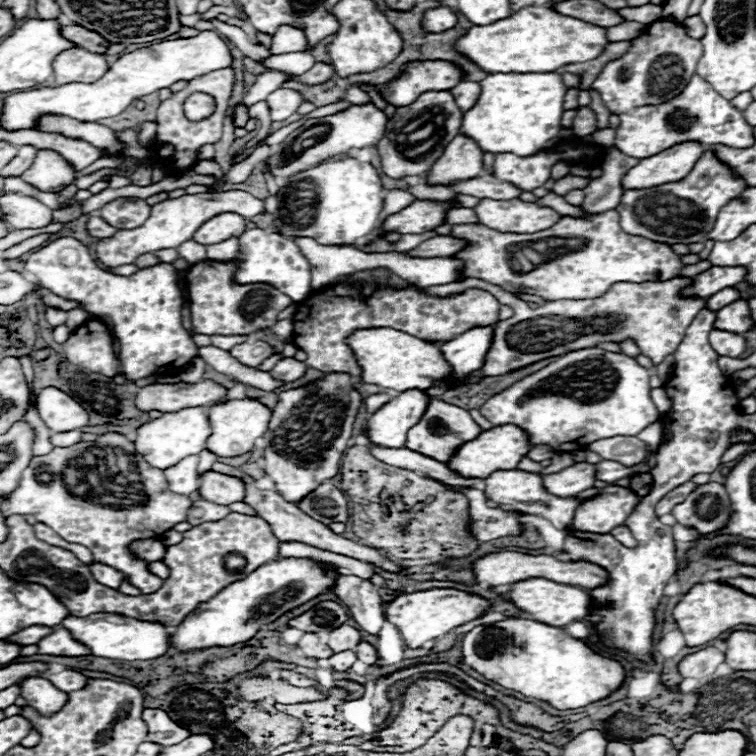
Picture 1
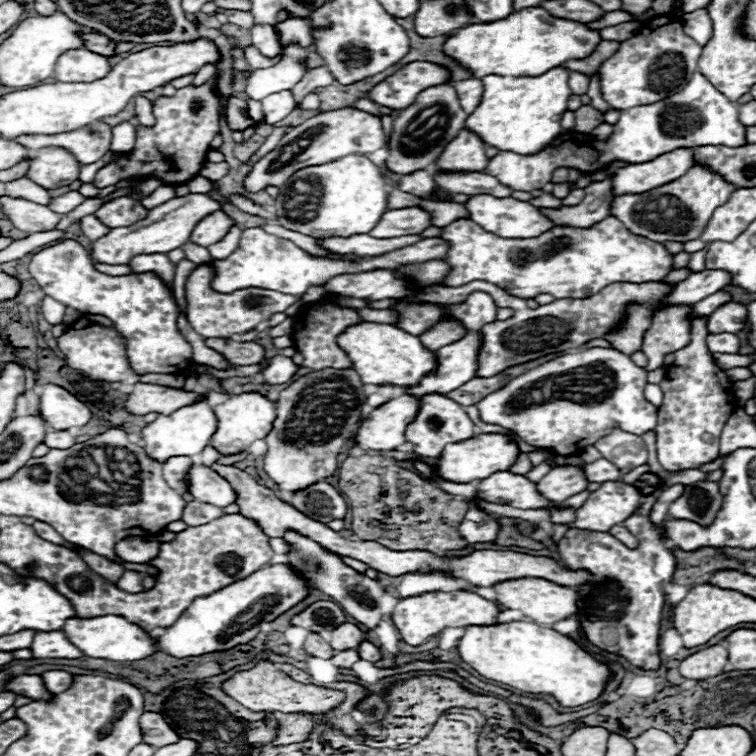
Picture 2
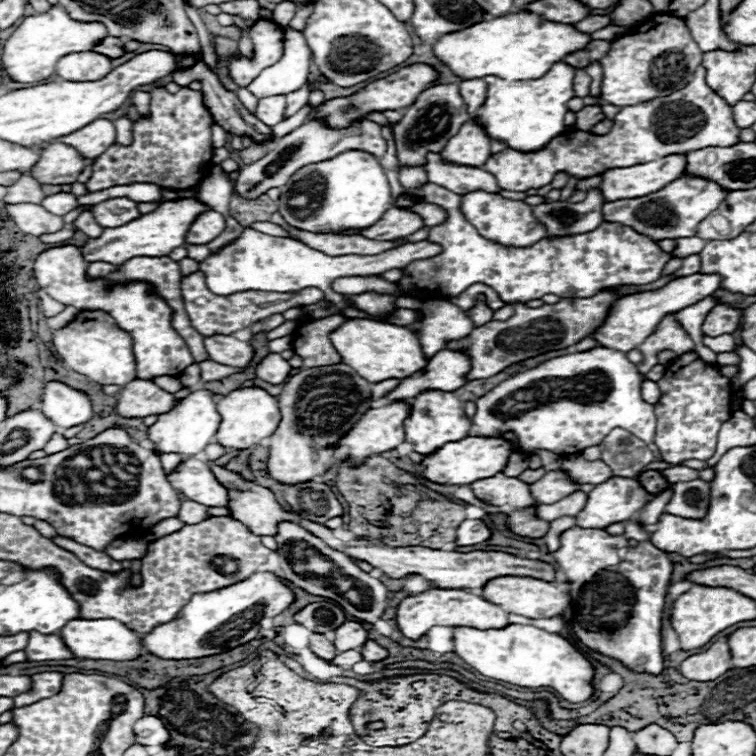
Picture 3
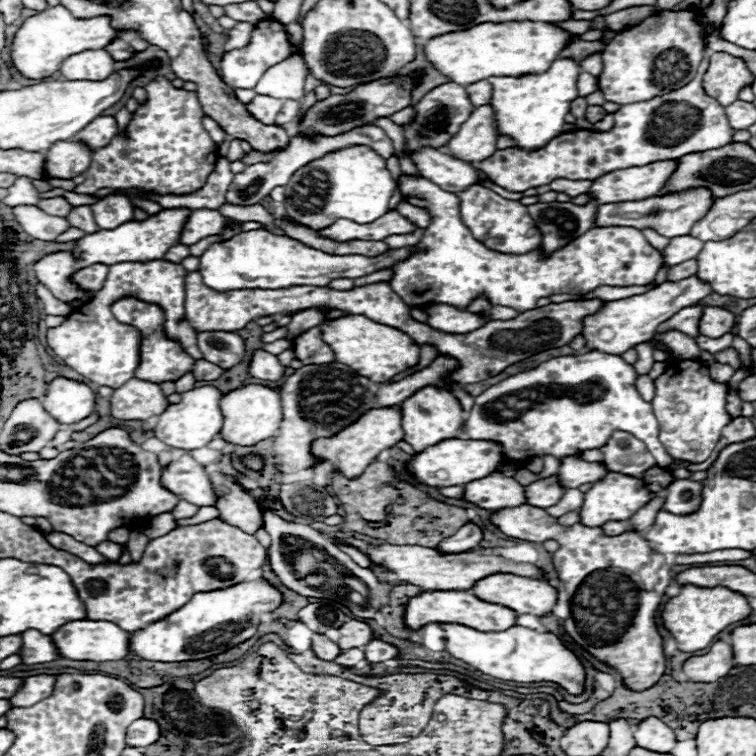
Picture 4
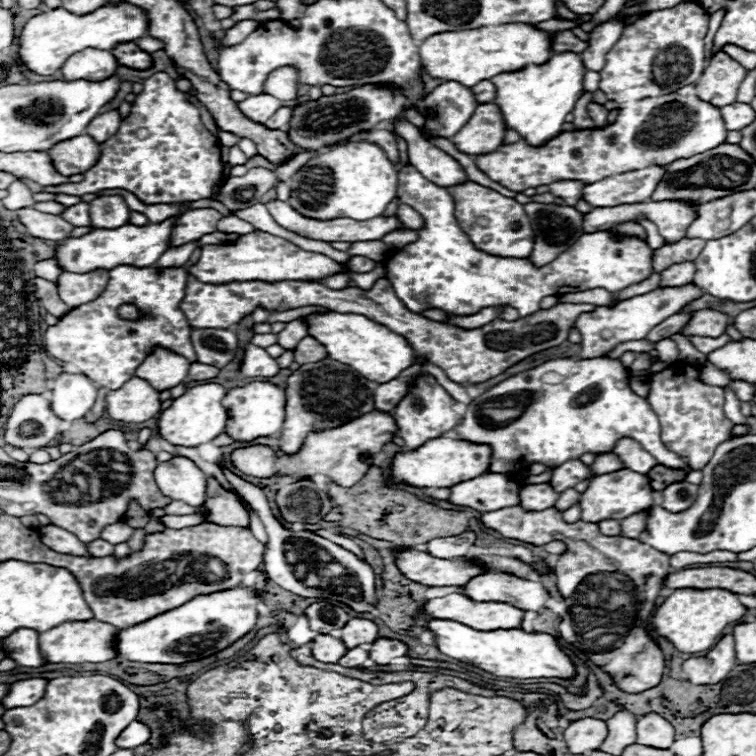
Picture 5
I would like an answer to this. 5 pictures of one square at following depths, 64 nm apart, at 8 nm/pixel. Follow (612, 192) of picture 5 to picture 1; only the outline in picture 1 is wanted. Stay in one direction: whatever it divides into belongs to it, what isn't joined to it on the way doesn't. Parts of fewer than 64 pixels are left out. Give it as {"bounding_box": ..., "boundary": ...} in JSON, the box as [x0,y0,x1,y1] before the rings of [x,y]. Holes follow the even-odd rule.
{"bounding_box":[622,142,704,190],"boundary":[[[680,142],[652,158],[644,158],[628,170],[622,186],[626,190],[644,190],[668,182],[678,182],[686,178],[698,158],[704,154],[704,146],[700,142]]]}

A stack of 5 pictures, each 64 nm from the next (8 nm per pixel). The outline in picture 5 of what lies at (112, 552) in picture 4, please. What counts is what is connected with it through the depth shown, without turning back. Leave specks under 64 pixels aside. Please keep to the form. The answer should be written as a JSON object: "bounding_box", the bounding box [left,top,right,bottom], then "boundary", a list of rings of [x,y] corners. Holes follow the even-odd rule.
{"bounding_box":[88,540,114,558],"boundary":[[[100,540],[100,542],[92,542],[88,544],[88,552],[96,558],[104,558],[104,556],[114,556],[114,546],[106,540]]]}

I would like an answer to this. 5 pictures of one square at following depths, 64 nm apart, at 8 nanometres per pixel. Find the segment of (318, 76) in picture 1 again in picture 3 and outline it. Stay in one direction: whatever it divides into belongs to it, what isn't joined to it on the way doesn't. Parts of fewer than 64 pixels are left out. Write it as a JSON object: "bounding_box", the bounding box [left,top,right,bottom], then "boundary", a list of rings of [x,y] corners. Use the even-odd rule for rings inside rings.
{"bounding_box":[286,82,310,118],"boundary":[[[308,82],[302,86],[302,88],[298,88],[296,92],[290,92],[286,98],[288,98],[288,110],[286,110],[286,118],[288,116],[292,116],[292,114],[296,114],[306,102],[308,102],[308,94],[310,94],[310,88],[308,88]]]}

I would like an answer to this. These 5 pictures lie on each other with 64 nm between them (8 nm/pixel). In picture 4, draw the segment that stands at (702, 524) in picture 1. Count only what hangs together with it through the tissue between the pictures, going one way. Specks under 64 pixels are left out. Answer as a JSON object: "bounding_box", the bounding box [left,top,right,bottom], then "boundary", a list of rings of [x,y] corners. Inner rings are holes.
{"bounding_box":[664,480,702,514],"boundary":[[[674,480],[666,488],[664,510],[670,514],[692,514],[702,504],[702,484],[694,480]]]}

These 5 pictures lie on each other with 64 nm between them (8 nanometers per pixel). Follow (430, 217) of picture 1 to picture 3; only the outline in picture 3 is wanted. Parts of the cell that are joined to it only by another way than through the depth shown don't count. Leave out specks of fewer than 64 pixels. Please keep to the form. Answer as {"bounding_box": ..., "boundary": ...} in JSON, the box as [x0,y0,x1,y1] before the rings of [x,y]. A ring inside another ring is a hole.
{"bounding_box":[358,208,424,240],"boundary":[[[390,208],[388,212],[384,212],[384,218],[376,222],[376,226],[370,226],[368,230],[358,230],[358,234],[372,240],[394,240],[410,236],[420,228],[424,228],[424,220],[420,214],[404,208]]]}

